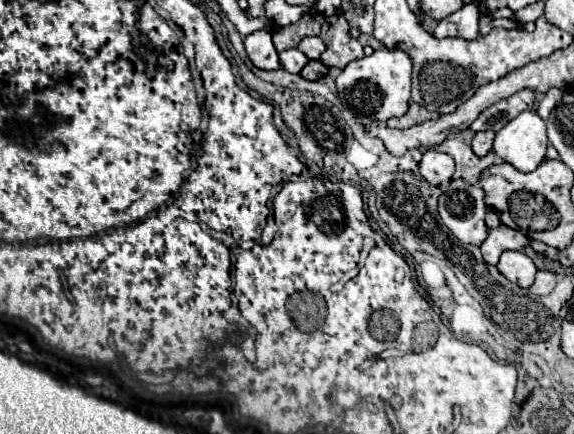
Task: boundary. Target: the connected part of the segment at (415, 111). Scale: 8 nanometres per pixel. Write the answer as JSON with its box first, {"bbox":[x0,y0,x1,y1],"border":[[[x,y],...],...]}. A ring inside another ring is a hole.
{"bbox":[387,103,435,129],"border":[[[411,103],[409,105],[409,111],[399,117],[399,119],[389,119],[387,121],[387,127],[395,127],[395,129],[409,129],[413,125],[419,125],[423,121],[429,121],[429,119],[435,119],[435,113],[429,113],[425,107],[417,105],[417,103]]]}

